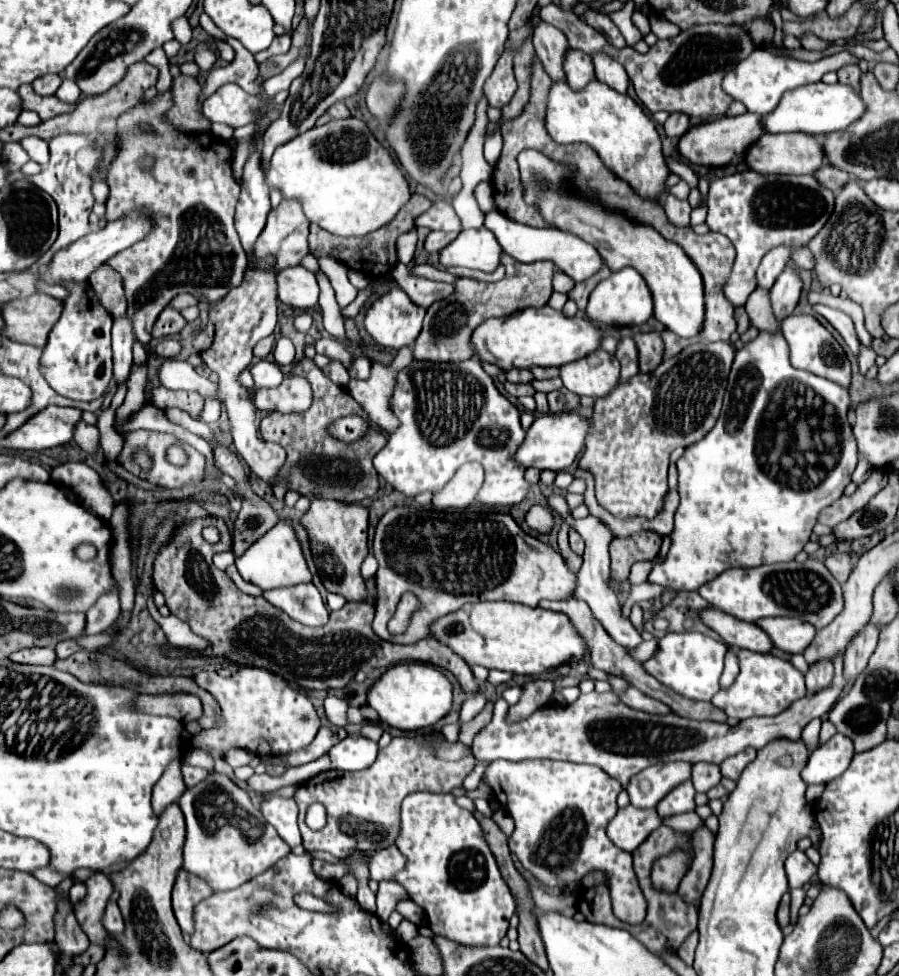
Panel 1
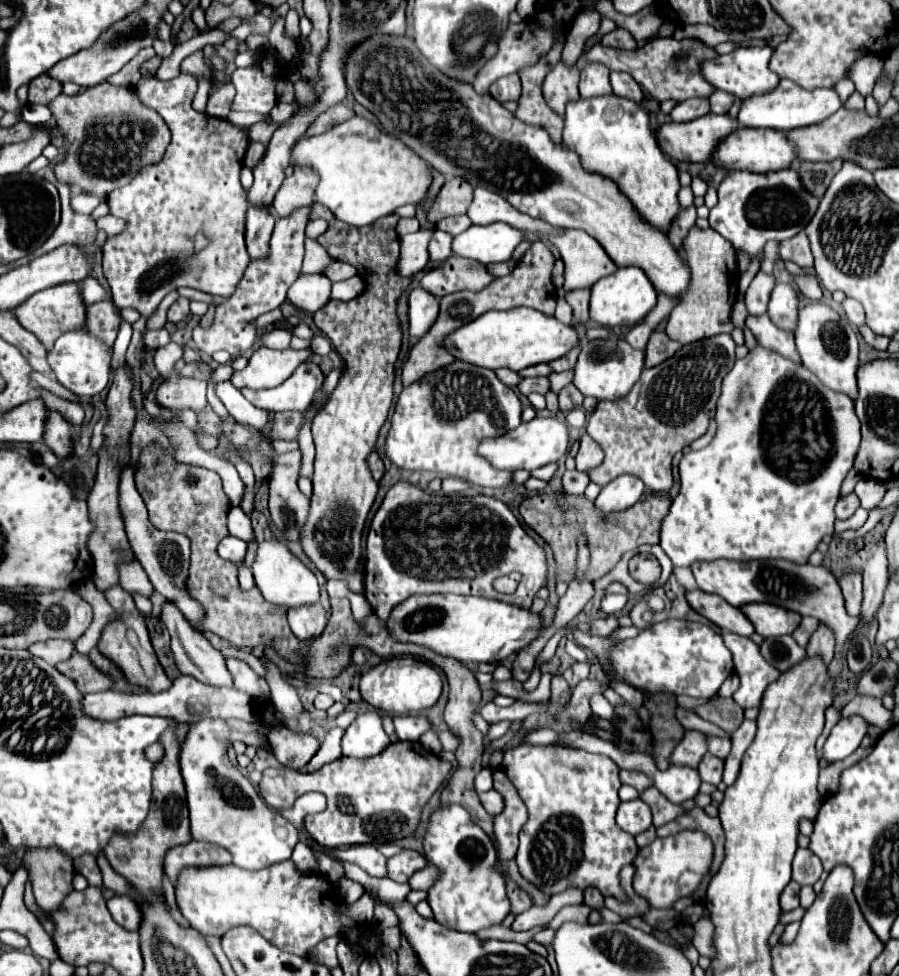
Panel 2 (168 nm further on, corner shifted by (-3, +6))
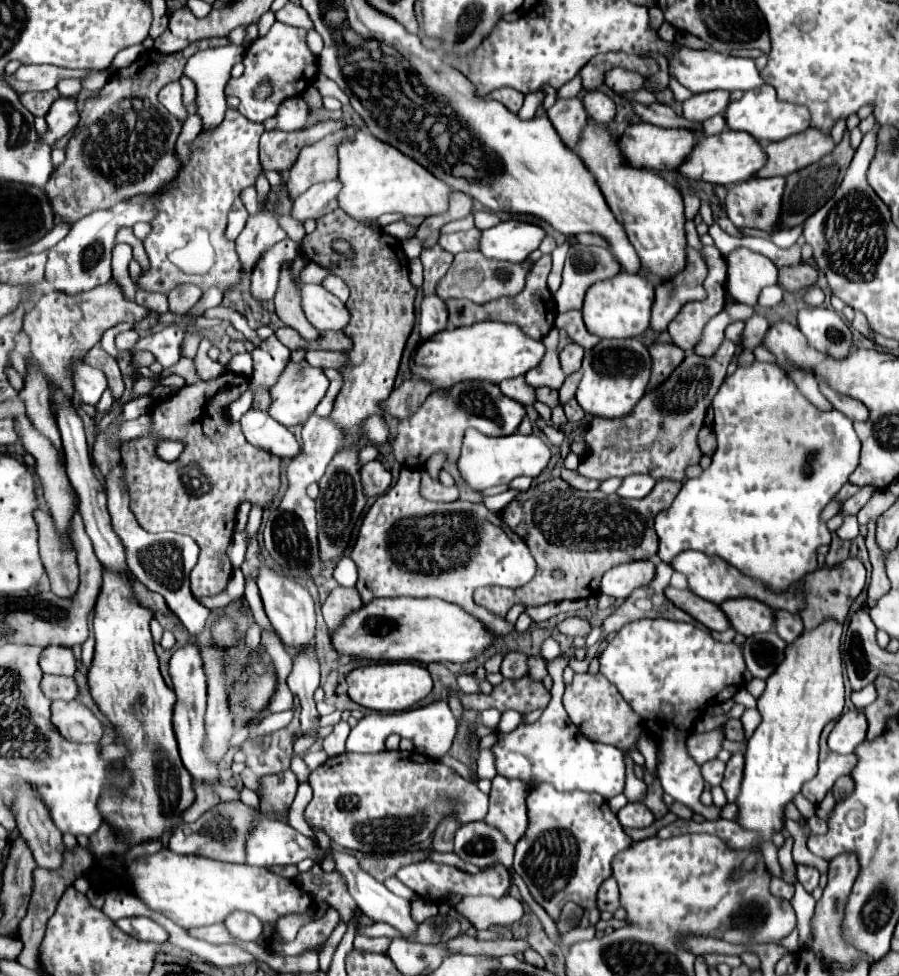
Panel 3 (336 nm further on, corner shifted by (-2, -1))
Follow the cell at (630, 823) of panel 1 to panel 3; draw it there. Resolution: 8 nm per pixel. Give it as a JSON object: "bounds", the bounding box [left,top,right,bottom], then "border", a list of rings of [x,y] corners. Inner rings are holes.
{"bounds":[618,803,654,827],"border":[[[628,803],[618,811],[618,819],[622,827],[650,827],[654,823],[654,815],[644,803]]]}

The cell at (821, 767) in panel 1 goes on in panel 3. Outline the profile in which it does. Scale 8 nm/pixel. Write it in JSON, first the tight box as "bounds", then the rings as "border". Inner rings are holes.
{"bounds":[828,711,866,753],"border":[[[848,711],[842,713],[836,721],[834,729],[830,731],[828,745],[836,753],[852,753],[864,739],[866,739],[866,715],[862,711]]]}

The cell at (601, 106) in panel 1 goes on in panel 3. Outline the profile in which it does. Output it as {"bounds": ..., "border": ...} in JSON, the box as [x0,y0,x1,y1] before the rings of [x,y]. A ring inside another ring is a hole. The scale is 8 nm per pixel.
{"bounds":[576,125,686,281],"border":[[[586,125],[576,151],[586,163],[588,171],[598,181],[608,207],[616,213],[616,219],[622,223],[628,241],[634,245],[640,257],[642,271],[646,275],[658,277],[660,281],[666,281],[666,277],[674,277],[674,273],[678,273],[678,269],[686,265],[686,219],[682,195],[678,193],[678,189],[668,185],[654,171],[626,165],[620,147],[616,145],[606,127]]]}

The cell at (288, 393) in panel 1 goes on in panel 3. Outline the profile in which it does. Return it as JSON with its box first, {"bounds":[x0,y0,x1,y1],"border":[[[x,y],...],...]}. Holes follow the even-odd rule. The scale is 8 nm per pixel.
{"bounds":[268,361,328,427],"border":[[[288,361],[282,377],[278,377],[278,381],[274,383],[274,389],[270,389],[272,405],[268,413],[270,417],[274,417],[278,423],[286,427],[302,425],[314,413],[316,405],[322,401],[322,397],[326,395],[326,389],[328,389],[328,377],[324,375],[322,369],[312,367],[308,361],[300,361],[298,365],[294,365],[294,361]]]}

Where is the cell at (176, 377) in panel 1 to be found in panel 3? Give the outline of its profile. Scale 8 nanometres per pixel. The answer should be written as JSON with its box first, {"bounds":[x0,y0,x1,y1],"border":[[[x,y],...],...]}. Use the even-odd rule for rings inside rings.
{"bounds":[240,409,302,459],"border":[[[250,409],[242,415],[240,425],[250,445],[270,451],[280,459],[294,459],[302,453],[302,445],[296,441],[294,433],[274,421],[266,411]]]}

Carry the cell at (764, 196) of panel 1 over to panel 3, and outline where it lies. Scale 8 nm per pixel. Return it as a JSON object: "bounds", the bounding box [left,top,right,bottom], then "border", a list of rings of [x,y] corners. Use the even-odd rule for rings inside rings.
{"bounds":[726,177,784,231],"border":[[[784,177],[758,179],[728,187],[726,209],[736,227],[758,227],[772,231],[778,227],[780,201],[784,191]]]}

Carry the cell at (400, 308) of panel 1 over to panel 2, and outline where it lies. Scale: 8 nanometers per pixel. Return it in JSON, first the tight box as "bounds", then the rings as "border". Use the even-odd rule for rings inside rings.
{"bounds":[409,288,439,338],"border":[[[413,288],[409,294],[409,336],[421,338],[437,318],[439,298],[425,292],[423,288]]]}

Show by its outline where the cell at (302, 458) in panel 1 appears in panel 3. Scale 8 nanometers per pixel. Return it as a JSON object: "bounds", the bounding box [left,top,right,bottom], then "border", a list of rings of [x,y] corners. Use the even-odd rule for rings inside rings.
{"bounds":[360,459,390,497],"border":[[[374,459],[370,463],[366,463],[360,471],[362,475],[362,487],[364,487],[364,493],[366,497],[378,497],[382,493],[386,493],[386,489],[390,487],[390,473],[384,469],[384,465]]]}

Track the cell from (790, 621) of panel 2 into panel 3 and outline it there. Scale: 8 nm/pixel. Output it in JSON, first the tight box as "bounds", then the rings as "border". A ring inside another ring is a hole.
{"bounds":[720,597,774,637],"border":[[[734,597],[724,601],[720,609],[726,613],[734,631],[744,637],[766,633],[774,627],[774,611],[768,605],[762,605],[762,601],[754,601],[752,597]]]}

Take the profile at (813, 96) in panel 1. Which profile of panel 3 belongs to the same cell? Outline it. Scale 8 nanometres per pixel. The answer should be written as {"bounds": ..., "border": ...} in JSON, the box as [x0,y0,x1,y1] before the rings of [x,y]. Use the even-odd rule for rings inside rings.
{"bounds":[724,85,810,143],"border":[[[762,85],[758,89],[746,91],[742,99],[732,101],[726,107],[726,111],[724,111],[724,119],[726,119],[728,129],[750,133],[760,143],[780,141],[780,139],[786,139],[786,137],[790,137],[794,133],[800,133],[806,127],[810,127],[810,113],[808,113],[808,109],[800,107],[800,105],[786,103],[786,101],[778,101],[776,91],[770,85]]]}

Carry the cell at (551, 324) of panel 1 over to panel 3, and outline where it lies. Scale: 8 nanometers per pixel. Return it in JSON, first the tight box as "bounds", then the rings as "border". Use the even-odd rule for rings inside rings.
{"bounds":[412,321,544,389],"border":[[[482,321],[468,327],[454,327],[436,333],[422,341],[416,349],[412,375],[426,379],[436,389],[450,389],[458,381],[490,381],[498,385],[504,379],[512,379],[534,369],[544,357],[544,343],[526,337],[518,325]]]}

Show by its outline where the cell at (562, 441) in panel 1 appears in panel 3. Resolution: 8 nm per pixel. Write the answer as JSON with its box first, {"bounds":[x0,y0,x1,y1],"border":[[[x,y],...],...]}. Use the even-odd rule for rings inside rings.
{"bounds":[458,429,550,491],"border":[[[468,429],[462,443],[462,457],[458,457],[458,473],[474,491],[482,491],[494,485],[510,483],[520,475],[538,477],[548,461],[550,447],[536,435],[514,433],[508,437],[488,437],[478,433],[476,429]]]}

